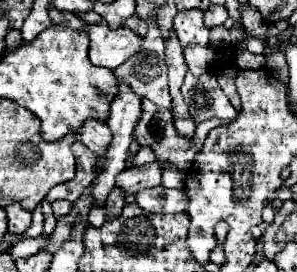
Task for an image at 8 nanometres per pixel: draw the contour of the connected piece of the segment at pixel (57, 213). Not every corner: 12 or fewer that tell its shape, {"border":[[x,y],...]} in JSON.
{"border":[[52,202],[52,214],[56,220],[68,216],[72,202]]}

